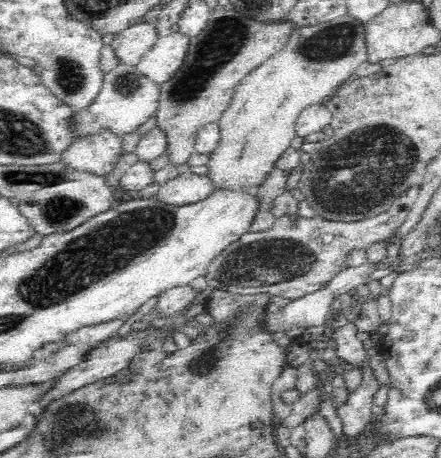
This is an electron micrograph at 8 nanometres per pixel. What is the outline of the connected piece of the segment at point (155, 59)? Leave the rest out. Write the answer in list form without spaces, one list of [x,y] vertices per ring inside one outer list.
[[[180,32],[159,36],[153,48],[136,65],[151,80],[162,86],[182,69],[190,49],[191,37]]]

